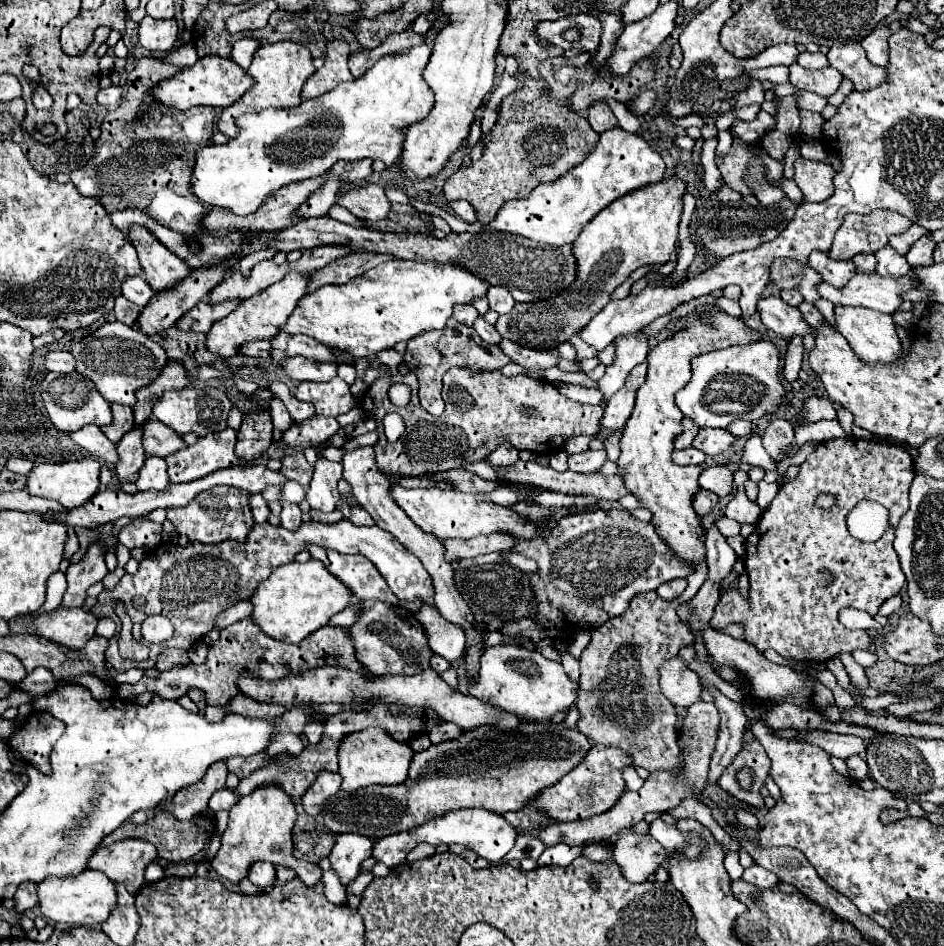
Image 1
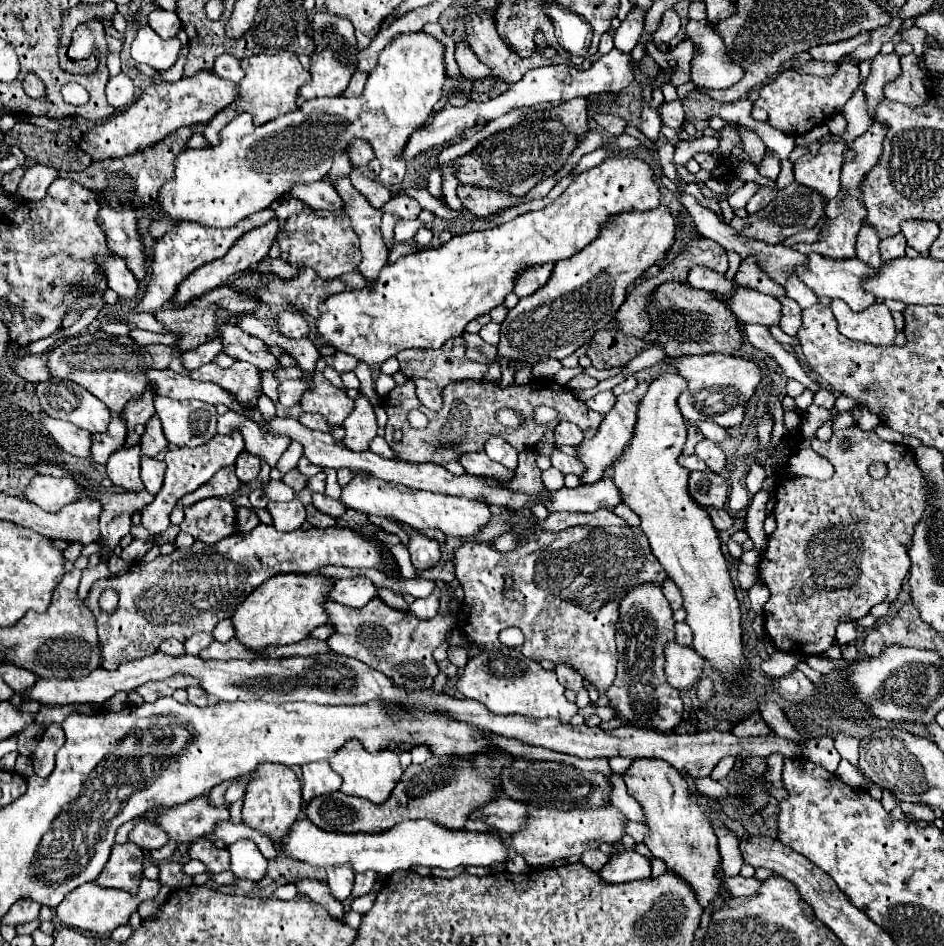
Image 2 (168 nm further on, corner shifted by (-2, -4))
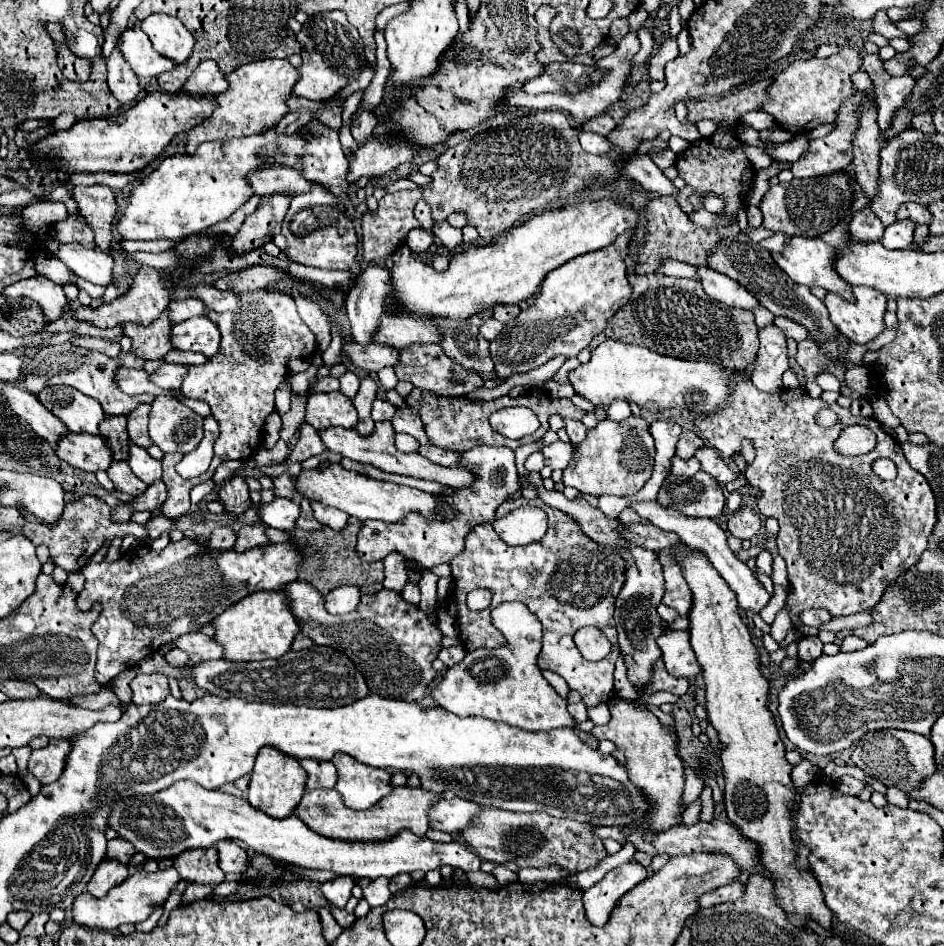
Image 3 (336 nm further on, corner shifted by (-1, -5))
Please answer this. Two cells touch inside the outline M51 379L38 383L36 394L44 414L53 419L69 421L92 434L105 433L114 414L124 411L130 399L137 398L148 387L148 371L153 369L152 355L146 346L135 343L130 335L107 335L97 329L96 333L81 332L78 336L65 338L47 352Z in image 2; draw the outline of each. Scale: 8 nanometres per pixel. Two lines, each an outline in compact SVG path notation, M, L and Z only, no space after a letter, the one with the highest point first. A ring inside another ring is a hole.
M97 329L96 333L81 332L78 336L65 338L47 352L52 377L78 383L103 402L112 414L120 414L130 399L137 398L148 387L148 371L153 369L152 355L146 346L135 343L130 335L107 335Z
M51 376L48 381L38 383L36 394L41 409L48 417L69 421L79 429L90 431L92 434L105 433L113 416L112 411L109 411L102 401L73 381Z

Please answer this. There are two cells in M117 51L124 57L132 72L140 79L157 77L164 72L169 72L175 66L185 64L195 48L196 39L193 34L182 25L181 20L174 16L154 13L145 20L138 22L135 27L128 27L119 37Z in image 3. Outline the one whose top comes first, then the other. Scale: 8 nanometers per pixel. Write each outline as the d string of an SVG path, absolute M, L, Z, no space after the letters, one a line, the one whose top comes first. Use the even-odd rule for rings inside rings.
M154 13L151 16L148 16L145 20L138 22L137 25L146 33L146 35L148 35L156 52L161 54L161 56L164 56L165 59L172 60L175 66L185 64L186 60L192 55L196 39L194 39L193 34L182 25L181 20L174 18L174 16Z
M138 25L128 27L119 37L117 51L124 57L132 72L140 79L157 77L175 67L172 60L161 56L152 45L148 35Z

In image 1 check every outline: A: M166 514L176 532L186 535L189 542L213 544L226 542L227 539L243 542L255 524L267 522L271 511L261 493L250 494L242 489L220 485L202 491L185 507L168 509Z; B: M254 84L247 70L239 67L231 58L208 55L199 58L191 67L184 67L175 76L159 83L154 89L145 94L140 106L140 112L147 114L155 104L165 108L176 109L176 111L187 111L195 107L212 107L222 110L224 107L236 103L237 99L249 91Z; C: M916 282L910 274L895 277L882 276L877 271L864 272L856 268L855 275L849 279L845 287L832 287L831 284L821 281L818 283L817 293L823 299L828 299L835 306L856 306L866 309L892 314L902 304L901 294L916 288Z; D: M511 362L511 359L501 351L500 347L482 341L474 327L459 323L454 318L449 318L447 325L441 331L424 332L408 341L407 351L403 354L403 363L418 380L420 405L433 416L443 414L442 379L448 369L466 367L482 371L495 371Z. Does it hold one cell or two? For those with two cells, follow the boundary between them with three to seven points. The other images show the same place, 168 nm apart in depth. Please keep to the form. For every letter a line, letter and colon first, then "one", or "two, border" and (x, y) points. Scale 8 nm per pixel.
A: two, border (250, 494), (250, 513), (255, 523)
B: one
C: one
D: one

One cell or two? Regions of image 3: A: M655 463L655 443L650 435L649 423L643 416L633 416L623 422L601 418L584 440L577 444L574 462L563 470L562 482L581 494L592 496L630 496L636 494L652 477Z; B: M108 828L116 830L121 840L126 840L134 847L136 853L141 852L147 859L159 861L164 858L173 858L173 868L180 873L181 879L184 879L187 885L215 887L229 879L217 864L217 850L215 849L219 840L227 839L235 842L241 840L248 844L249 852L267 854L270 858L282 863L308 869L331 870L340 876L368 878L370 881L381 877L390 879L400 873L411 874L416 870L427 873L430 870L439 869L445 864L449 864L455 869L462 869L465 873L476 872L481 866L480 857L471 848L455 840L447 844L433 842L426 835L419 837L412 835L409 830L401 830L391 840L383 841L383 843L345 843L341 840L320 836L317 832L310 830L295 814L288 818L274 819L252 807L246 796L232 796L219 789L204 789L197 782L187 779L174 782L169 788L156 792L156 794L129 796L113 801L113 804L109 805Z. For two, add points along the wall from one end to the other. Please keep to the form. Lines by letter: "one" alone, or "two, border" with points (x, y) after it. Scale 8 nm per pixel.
A: one
B: two, border (214, 847), (190, 848), (181, 851), (173, 859)

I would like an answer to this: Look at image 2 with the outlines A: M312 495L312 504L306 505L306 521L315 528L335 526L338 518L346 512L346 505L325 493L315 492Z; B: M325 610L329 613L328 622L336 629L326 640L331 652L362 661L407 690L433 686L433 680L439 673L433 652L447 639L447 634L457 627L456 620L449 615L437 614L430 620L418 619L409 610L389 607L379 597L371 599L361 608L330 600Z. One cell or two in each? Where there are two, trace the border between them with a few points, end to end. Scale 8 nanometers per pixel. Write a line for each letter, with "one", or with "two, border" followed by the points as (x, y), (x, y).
A: two, border (312, 503), (318, 510), (325, 512), (336, 520)
B: one

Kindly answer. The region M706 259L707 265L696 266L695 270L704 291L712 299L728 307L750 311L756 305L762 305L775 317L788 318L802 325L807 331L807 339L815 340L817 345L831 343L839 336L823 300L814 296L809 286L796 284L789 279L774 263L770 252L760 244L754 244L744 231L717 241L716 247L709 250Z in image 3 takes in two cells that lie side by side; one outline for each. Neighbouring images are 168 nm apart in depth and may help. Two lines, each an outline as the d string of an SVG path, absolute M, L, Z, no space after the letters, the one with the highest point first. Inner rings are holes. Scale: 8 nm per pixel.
M744 231L717 241L716 247L709 250L706 259L709 268L738 282L756 298L759 305L770 310L775 317L788 318L802 325L807 331L807 339L815 340L815 344L831 343L839 336L839 331L832 324L823 300L814 296L809 286L796 284L794 280L789 279L785 272L774 263L770 252L762 248L760 244L754 244Z
M707 265L696 266L695 270L706 294L721 304L732 308L750 309L750 311L759 305L756 298L746 288L741 287L729 276Z

